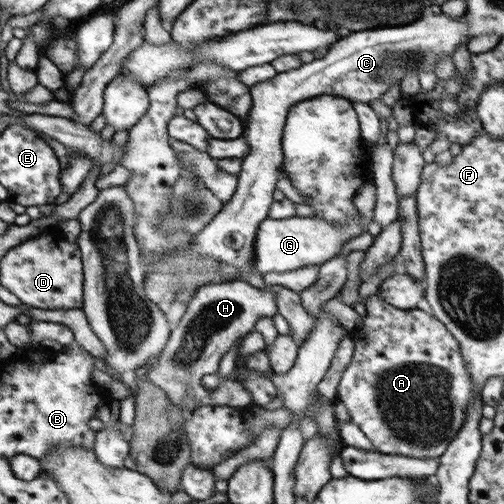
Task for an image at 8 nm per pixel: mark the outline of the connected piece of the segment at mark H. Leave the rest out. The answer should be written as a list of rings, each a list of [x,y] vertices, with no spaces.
[[[240,280],[204,284],[197,289],[181,321],[172,329],[169,343],[146,374],[146,379],[159,386],[164,393],[184,396],[186,388],[198,388],[200,378],[219,371],[222,356],[238,338],[244,338],[255,330],[259,318],[273,317],[277,313],[275,296],[269,287],[258,290]]]

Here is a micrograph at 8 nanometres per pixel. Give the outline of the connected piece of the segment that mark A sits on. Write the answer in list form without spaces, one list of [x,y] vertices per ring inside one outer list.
[[[380,293],[369,296],[364,300],[364,305],[367,308],[367,313],[362,319],[362,328],[360,328],[362,336],[360,336],[360,340],[354,340],[354,356],[342,374],[337,402],[348,408],[351,421],[370,439],[376,451],[388,455],[409,456],[410,458],[439,458],[444,454],[453,436],[457,435],[457,432],[461,429],[465,421],[466,410],[474,402],[474,380],[470,379],[470,375],[466,373],[464,359],[462,359],[460,353],[460,345],[442,322],[432,313],[426,313],[418,307],[410,310],[396,308],[388,304]]]

